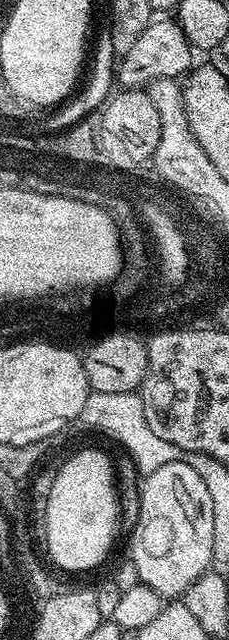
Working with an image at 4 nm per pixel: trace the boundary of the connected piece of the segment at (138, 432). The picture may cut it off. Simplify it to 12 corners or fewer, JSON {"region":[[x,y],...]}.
{"region":[[92,391],[79,417],[117,439],[141,476],[181,451],[146,421],[137,392]]}

